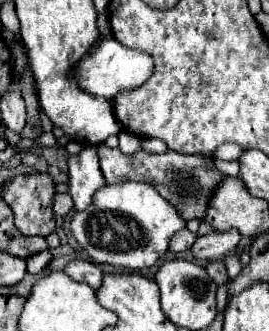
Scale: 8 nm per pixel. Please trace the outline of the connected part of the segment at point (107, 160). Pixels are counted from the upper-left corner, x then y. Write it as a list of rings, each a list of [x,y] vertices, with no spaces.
[[[99,144],[99,164],[105,174],[107,184],[123,184],[123,182],[145,182],[151,184],[165,200],[169,200],[183,220],[203,220],[209,200],[213,198],[213,190],[225,180],[225,174],[219,172],[213,164],[213,156],[203,154],[179,154],[167,150],[163,154],[151,154],[139,150],[135,154],[123,154],[119,148],[109,148]]]

